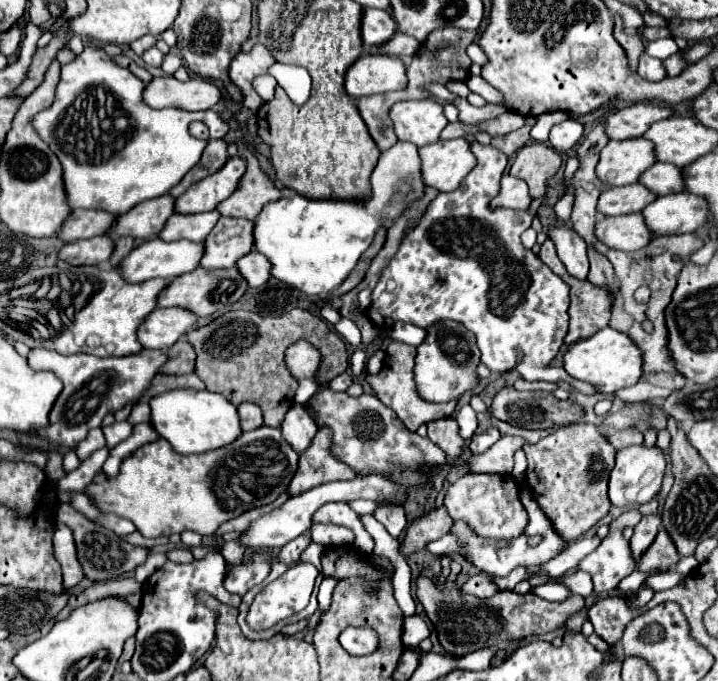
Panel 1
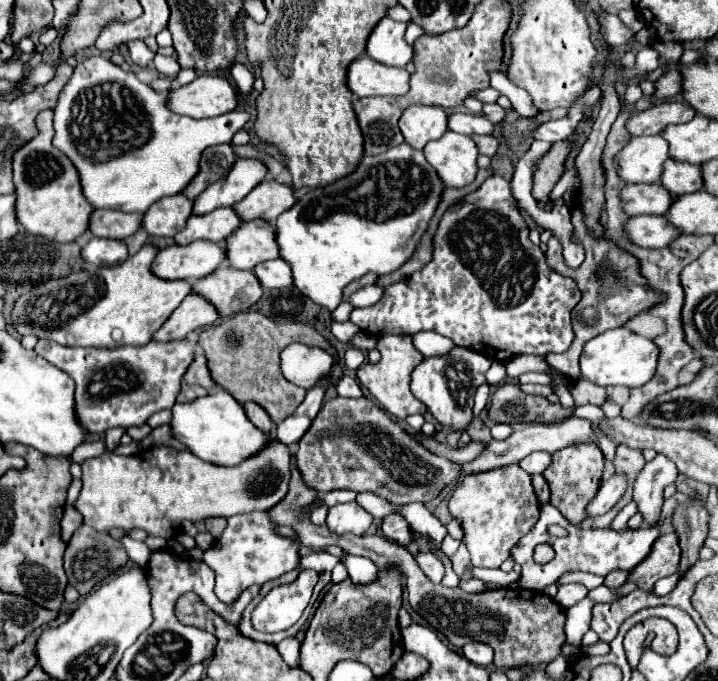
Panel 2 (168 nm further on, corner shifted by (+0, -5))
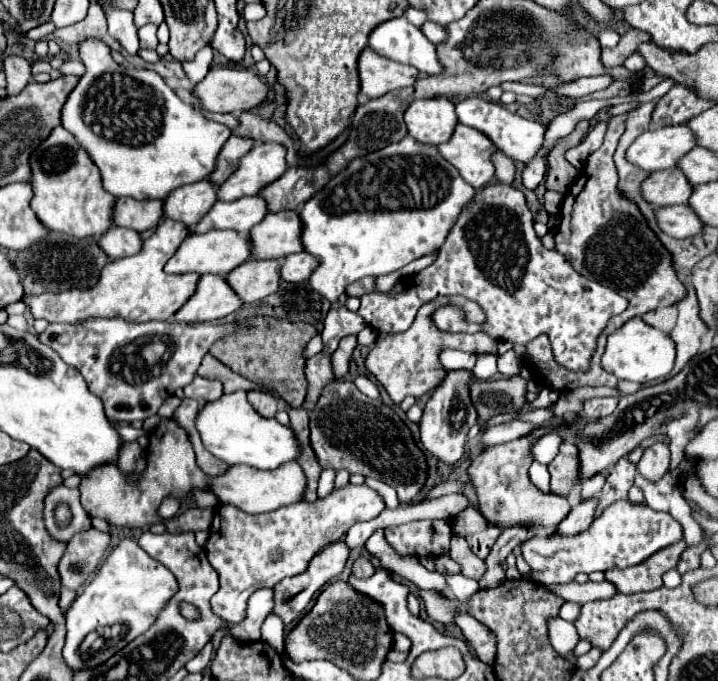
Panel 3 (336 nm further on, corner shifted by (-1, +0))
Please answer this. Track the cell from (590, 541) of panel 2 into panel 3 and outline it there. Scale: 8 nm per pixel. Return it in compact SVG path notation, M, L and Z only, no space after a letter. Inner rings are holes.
M618 501L610 505L582 535L558 535L534 537L522 543L522 557L530 565L528 577L540 585L562 585L570 583L576 573L626 569L642 563L652 553L668 547L682 539L682 527L668 513L654 511L648 505L632 505Z

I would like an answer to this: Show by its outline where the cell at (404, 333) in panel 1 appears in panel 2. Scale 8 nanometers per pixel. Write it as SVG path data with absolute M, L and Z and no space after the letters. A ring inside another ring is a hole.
M419 332L413 336L413 344L417 346L417 350L425 356L425 358L433 358L433 356L445 356L451 352L451 348L455 348L453 340L435 334L435 332Z

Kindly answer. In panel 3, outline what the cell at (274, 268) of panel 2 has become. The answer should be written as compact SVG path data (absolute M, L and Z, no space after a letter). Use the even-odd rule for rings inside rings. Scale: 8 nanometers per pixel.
M302 251L302 253L296 253L296 255L280 259L280 263L282 263L282 267L280 267L280 279L282 281L302 283L314 271L314 267L318 265L318 259Z

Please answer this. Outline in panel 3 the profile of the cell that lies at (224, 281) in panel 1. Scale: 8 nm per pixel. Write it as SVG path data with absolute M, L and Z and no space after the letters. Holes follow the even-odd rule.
M246 261L226 275L226 283L242 299L242 303L254 303L272 295L280 285L278 261Z

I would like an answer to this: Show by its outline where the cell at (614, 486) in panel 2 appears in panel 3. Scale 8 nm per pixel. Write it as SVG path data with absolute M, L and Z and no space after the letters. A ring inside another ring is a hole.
M592 497L592 499L586 499L586 501L580 501L572 511L570 515L566 515L566 519L558 525L558 531L562 535L574 535L574 533L580 533L584 529L590 527L590 523L594 521L594 513L598 509L598 499Z

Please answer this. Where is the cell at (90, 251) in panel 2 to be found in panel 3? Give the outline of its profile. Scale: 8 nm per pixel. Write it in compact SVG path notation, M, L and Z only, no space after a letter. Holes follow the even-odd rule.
M114 225L104 235L96 237L96 243L98 243L98 247L102 247L102 251L112 261L128 257L128 255L134 255L142 247L142 241L140 241L138 233L134 233L130 229L114 227Z

